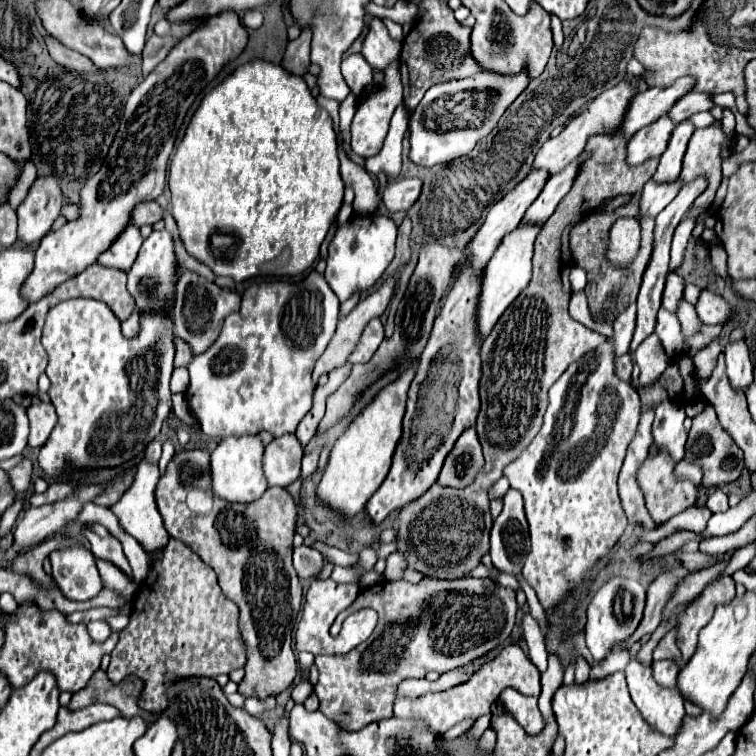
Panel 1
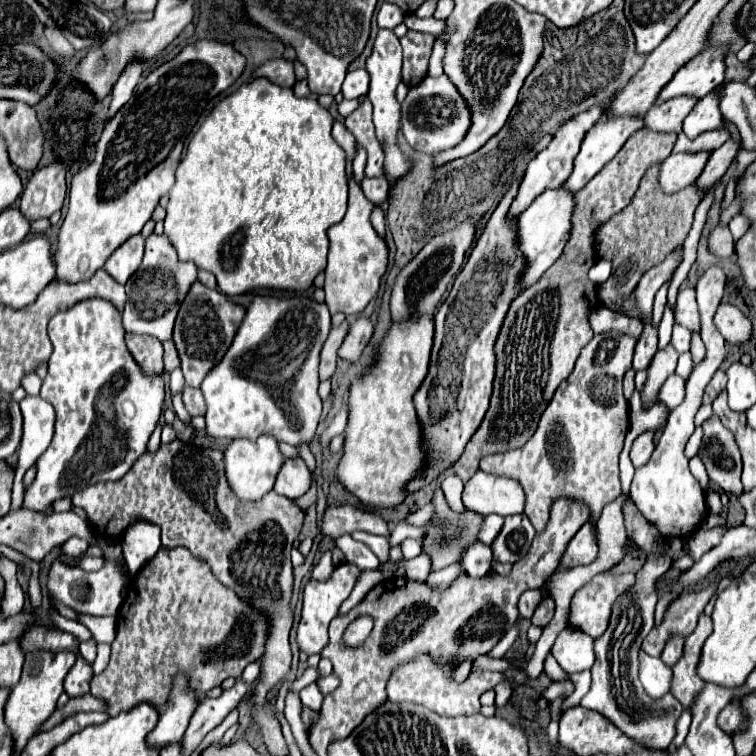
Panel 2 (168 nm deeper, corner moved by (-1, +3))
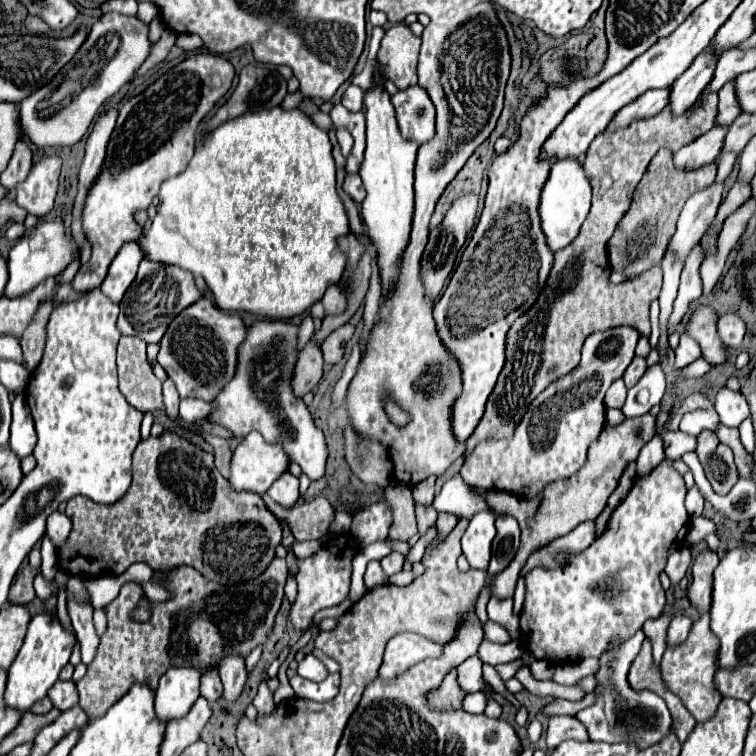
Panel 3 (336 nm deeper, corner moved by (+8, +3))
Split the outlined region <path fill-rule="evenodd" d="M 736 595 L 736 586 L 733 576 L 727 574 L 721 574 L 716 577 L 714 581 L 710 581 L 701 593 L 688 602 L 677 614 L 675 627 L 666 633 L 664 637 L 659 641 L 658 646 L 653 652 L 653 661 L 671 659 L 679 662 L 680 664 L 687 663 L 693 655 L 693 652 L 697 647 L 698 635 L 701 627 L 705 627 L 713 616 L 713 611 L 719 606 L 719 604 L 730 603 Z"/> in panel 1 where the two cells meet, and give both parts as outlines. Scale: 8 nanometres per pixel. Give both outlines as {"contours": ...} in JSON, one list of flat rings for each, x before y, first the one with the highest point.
{"contours":[[[721,574,710,581,701,593,688,602,677,614,675,623,676,644,682,652,680,664,687,663,697,647,701,627,705,627,719,604,730,603,736,595,733,576]],[[674,628,662,637,653,652,653,661,665,659,671,659,679,663,682,660,682,652,677,647]]]}

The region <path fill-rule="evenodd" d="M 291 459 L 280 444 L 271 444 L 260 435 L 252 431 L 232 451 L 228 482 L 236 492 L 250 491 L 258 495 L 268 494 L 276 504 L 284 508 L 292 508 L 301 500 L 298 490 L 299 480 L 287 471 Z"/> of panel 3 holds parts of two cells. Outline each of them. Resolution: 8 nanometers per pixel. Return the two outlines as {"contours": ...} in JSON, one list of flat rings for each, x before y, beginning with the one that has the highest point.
{"contours":[[[252,431,232,451,228,482,236,492,250,491,263,495,275,483,275,480,287,471,291,459,280,444,271,444,260,435]],[[284,471,283,475,280,475,275,483,272,483,271,488,265,494,268,494,276,504,284,508,292,508,301,500,298,485,298,478,294,474,290,474,290,472]]]}

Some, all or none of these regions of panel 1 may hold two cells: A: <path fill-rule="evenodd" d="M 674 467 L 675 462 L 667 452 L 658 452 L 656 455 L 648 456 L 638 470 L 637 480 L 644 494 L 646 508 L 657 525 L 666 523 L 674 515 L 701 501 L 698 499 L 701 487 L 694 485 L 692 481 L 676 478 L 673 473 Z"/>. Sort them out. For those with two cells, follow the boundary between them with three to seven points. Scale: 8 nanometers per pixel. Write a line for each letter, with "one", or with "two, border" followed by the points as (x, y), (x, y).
A: one

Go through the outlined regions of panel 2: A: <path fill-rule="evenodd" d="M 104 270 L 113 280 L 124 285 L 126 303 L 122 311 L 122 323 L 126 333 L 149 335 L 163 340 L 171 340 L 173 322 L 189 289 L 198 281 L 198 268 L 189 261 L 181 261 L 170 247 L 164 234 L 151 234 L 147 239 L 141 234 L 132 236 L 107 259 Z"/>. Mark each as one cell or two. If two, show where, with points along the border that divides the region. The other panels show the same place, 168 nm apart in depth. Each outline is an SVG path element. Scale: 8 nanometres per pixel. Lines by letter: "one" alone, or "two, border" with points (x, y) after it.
A: two, border (146, 239), (143, 244), (142, 260), (124, 285)

